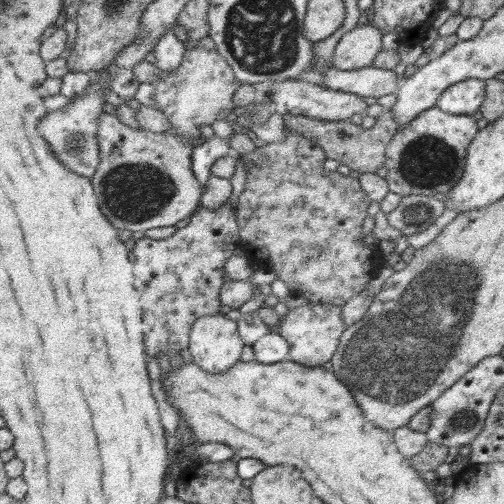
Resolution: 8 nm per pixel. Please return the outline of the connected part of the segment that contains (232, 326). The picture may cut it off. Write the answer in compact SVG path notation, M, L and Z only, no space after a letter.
M218 313L194 321L187 348L198 367L208 373L224 373L240 361L244 346L238 334L238 323Z

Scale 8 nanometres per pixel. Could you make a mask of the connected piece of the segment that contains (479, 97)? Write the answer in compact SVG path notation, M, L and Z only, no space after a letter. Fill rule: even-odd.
M468 78L448 86L440 98L436 100L436 107L453 115L478 116L479 108L484 102L486 81L478 78Z

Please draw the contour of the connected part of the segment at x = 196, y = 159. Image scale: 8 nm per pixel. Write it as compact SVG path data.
M214 135L208 137L202 144L196 145L192 150L192 171L196 179L205 188L211 174L211 166L222 156L235 154L227 138Z

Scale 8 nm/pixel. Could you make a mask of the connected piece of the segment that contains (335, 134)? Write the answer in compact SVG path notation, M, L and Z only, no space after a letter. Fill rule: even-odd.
M383 109L376 117L376 123L368 129L353 124L349 119L329 121L290 113L284 114L283 120L286 131L300 133L316 146L324 149L326 158L337 160L339 164L345 164L351 170L356 170L359 173L375 173L376 170L384 167L387 146L399 129L398 121L394 119L392 109Z

